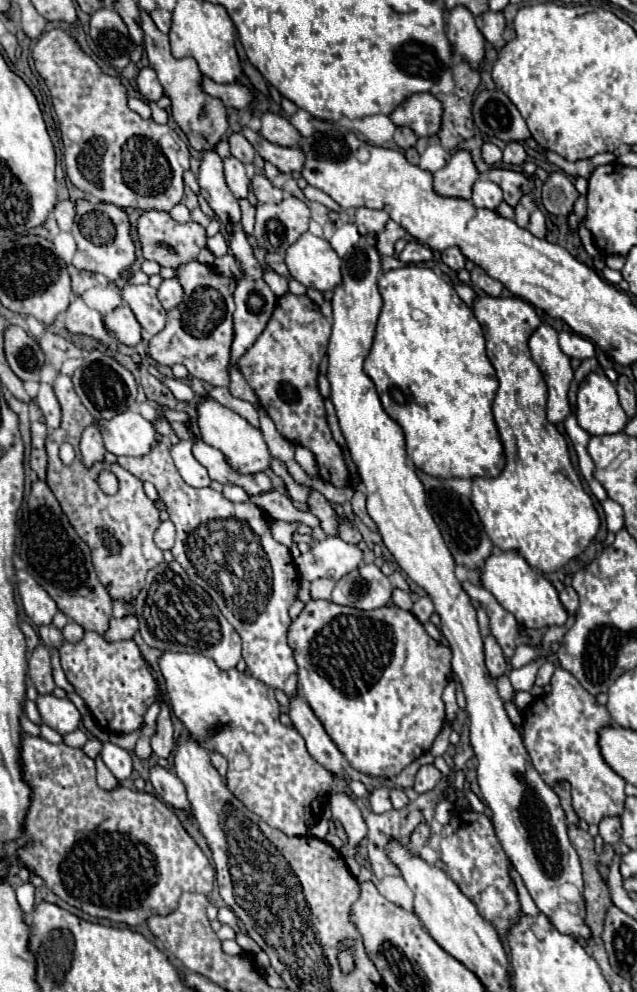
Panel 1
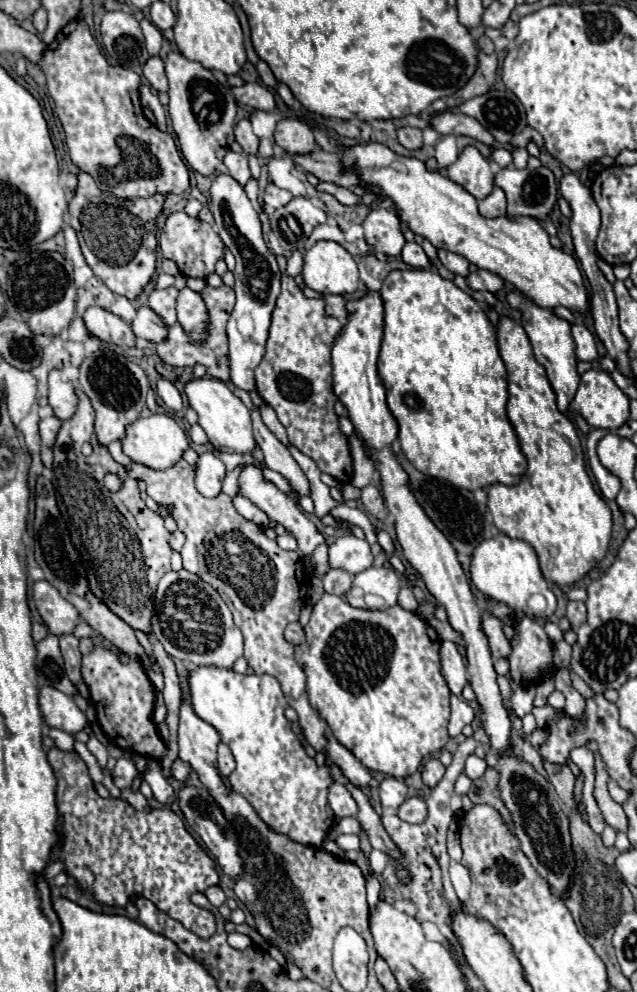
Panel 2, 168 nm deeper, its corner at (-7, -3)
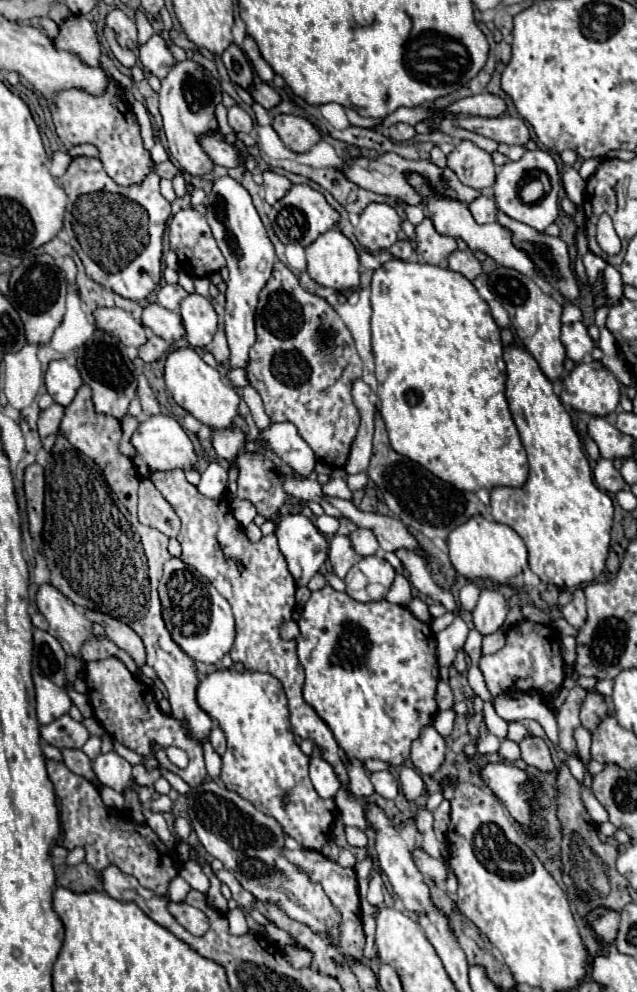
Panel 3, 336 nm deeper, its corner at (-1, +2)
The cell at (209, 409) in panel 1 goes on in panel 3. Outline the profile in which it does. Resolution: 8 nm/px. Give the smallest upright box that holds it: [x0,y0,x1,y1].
[164,346,240,428]

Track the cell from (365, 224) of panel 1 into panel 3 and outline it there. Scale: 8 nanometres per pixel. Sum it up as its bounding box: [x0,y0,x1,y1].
[354,204,400,250]

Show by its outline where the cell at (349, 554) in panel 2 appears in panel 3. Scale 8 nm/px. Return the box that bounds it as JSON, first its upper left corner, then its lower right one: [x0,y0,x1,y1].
[350,528,378,556]

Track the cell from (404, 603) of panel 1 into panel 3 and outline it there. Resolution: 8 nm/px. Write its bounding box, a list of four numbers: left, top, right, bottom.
[386,574,412,606]

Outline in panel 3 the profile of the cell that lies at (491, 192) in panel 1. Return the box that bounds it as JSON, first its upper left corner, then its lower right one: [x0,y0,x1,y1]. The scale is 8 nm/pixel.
[468,196,496,224]

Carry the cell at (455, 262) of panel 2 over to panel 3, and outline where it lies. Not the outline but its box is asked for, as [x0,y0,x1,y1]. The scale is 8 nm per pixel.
[414,218,456,264]

